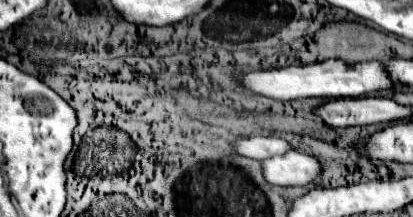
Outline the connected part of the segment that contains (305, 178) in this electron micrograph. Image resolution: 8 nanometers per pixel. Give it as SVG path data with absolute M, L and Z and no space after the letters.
M294 149L262 161L262 175L272 185L308 185L320 175L320 171L322 165L314 157Z

